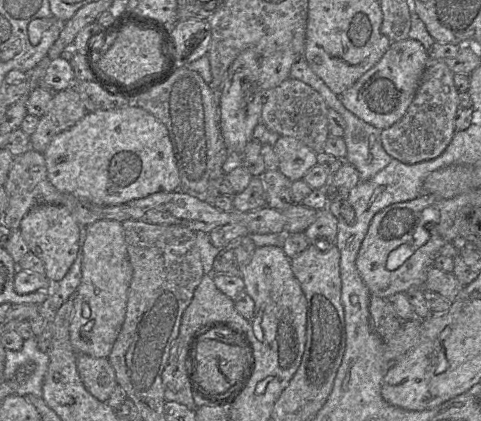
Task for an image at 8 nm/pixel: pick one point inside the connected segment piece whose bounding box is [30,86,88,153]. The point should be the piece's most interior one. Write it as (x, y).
(66, 108)

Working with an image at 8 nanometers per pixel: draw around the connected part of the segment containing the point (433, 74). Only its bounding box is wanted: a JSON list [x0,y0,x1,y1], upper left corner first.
[381,61,459,164]

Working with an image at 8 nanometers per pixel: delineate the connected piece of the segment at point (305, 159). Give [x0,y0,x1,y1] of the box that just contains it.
[273,136,318,182]

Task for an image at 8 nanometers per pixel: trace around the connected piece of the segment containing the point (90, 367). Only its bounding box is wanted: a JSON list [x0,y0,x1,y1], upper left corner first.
[77,354,117,402]

